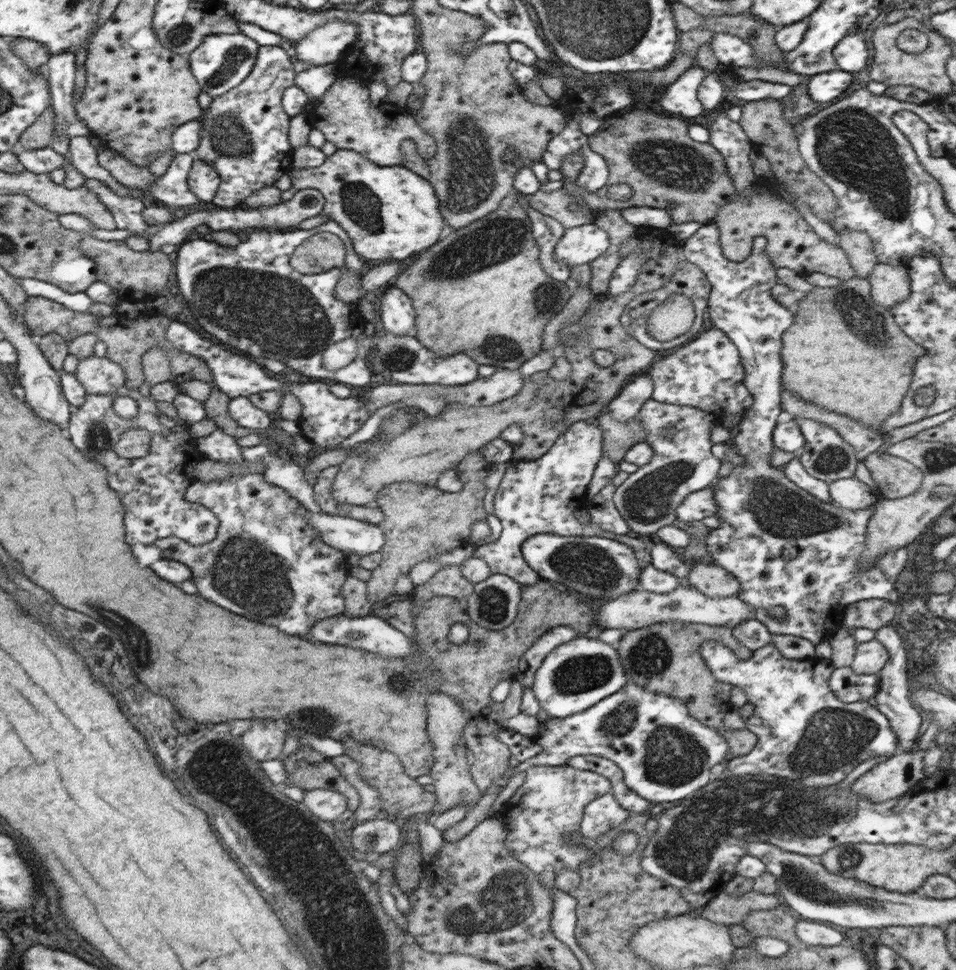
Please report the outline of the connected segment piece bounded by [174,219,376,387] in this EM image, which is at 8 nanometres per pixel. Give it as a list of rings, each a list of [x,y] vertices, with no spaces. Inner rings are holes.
[[[328,219],[316,230],[254,228],[234,248],[194,235],[176,252],[176,285],[200,326],[222,344],[238,347],[250,356],[284,362],[304,376],[330,378],[340,384],[364,387],[376,379],[367,360],[375,341],[374,337],[366,337],[363,316],[335,296],[336,285],[344,271],[333,268],[315,275],[300,274],[289,263],[294,250],[315,232],[331,232],[339,236],[346,251],[344,267],[354,274],[362,274],[364,260],[355,254],[348,233]],[[352,336],[362,340],[358,356],[344,368],[326,369],[322,365],[324,350]]]

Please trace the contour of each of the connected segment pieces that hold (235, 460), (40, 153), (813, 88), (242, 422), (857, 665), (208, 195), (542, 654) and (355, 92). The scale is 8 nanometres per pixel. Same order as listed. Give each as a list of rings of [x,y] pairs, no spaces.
[[[217,427],[208,436],[196,438],[195,442],[198,450],[202,451],[208,460],[226,464],[244,464],[246,461],[242,457],[238,438],[226,433],[222,427]]]
[[[50,146],[38,150],[18,148],[16,154],[24,169],[35,174],[50,174],[52,170],[70,165],[69,158],[57,154]]]
[[[836,69],[821,72],[810,77],[807,84],[808,94],[813,102],[828,102],[844,94],[844,90],[852,84],[852,73]]]
[[[248,397],[232,398],[228,402],[228,411],[232,419],[237,420],[240,426],[252,429],[257,433],[267,433],[272,422],[268,413],[256,407]]]
[[[860,639],[857,643],[857,652],[851,665],[851,670],[861,675],[877,675],[886,665],[889,653],[881,642],[872,639],[866,642]]]
[[[193,159],[189,175],[189,188],[198,195],[198,199],[209,203],[217,194],[221,185],[221,176],[214,166],[202,159]]]
[[[558,626],[550,629],[519,660],[520,678],[516,679],[522,683],[522,688],[532,688],[532,679],[538,668],[542,665],[544,658],[560,644],[576,639],[577,632],[570,626]]]
[[[350,75],[338,77],[328,90],[313,100],[313,108],[305,114],[312,128],[318,128],[325,140],[334,143],[337,149],[354,150],[363,158],[379,166],[397,166],[402,162],[401,143],[411,139],[423,159],[432,159],[437,153],[435,140],[418,126],[414,116],[404,110],[385,104],[379,111],[369,108],[371,101],[368,87]]]

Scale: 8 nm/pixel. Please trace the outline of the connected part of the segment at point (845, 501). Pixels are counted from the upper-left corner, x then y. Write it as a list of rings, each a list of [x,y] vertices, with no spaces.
[[[856,477],[834,480],[829,484],[830,498],[847,509],[864,509],[878,501],[878,495]]]

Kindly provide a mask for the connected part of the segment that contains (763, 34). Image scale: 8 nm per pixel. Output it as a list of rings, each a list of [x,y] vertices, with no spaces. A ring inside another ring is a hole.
[[[749,12],[724,16],[719,19],[717,25],[722,33],[732,31],[744,42],[750,43],[758,62],[758,66],[754,66],[755,69],[773,67],[788,71],[788,66],[784,62],[786,51],[780,50],[780,47],[776,44],[777,28],[774,25],[757,20],[757,17]],[[726,26],[729,28],[727,29]]]

